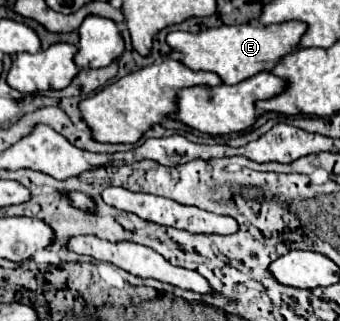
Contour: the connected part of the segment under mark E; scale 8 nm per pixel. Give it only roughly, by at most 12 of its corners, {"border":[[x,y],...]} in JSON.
{"border":[[303,21],[173,31],[193,71],[237,85],[299,49]]}

